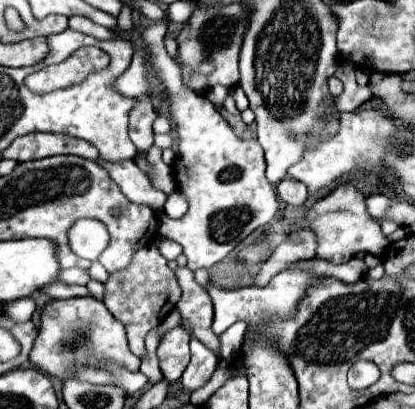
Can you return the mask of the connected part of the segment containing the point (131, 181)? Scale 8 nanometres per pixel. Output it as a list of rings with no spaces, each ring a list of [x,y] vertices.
[[[99,159],[99,163],[109,171],[111,179],[133,203],[147,203],[153,211],[163,211],[167,195],[151,185],[149,177],[135,165],[135,161],[107,163]]]

